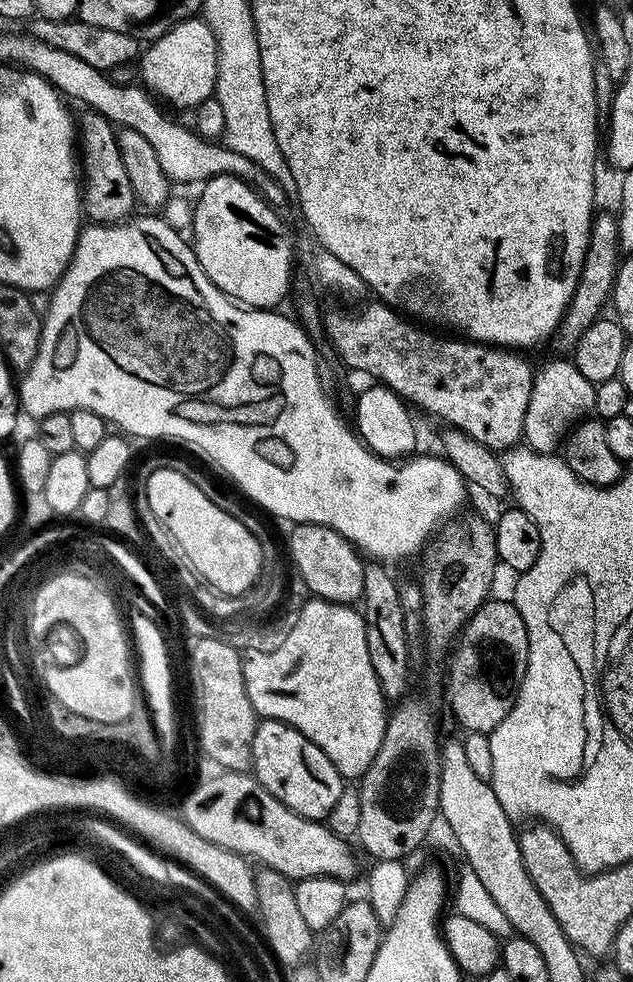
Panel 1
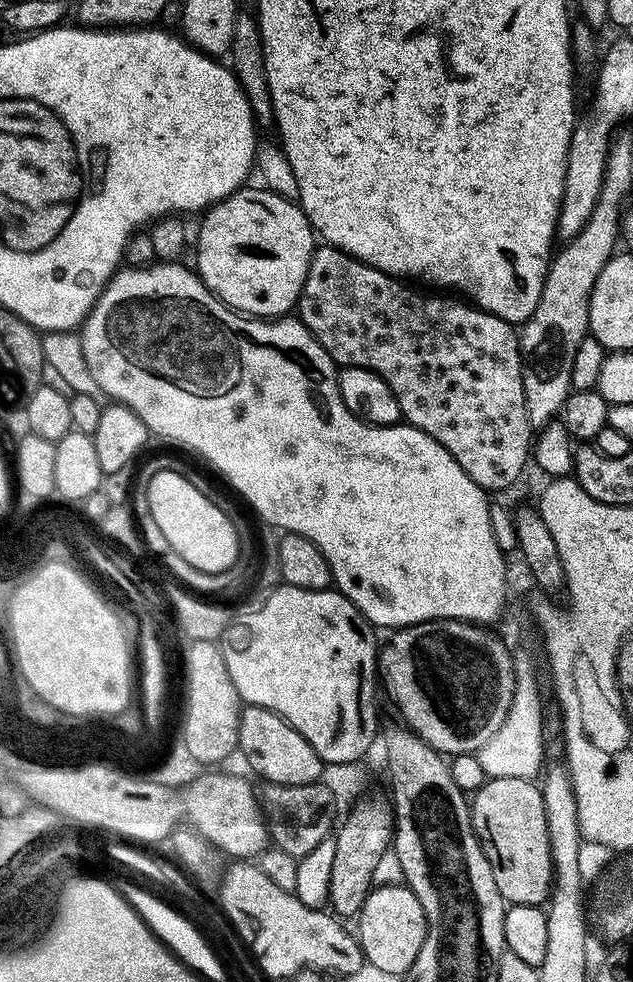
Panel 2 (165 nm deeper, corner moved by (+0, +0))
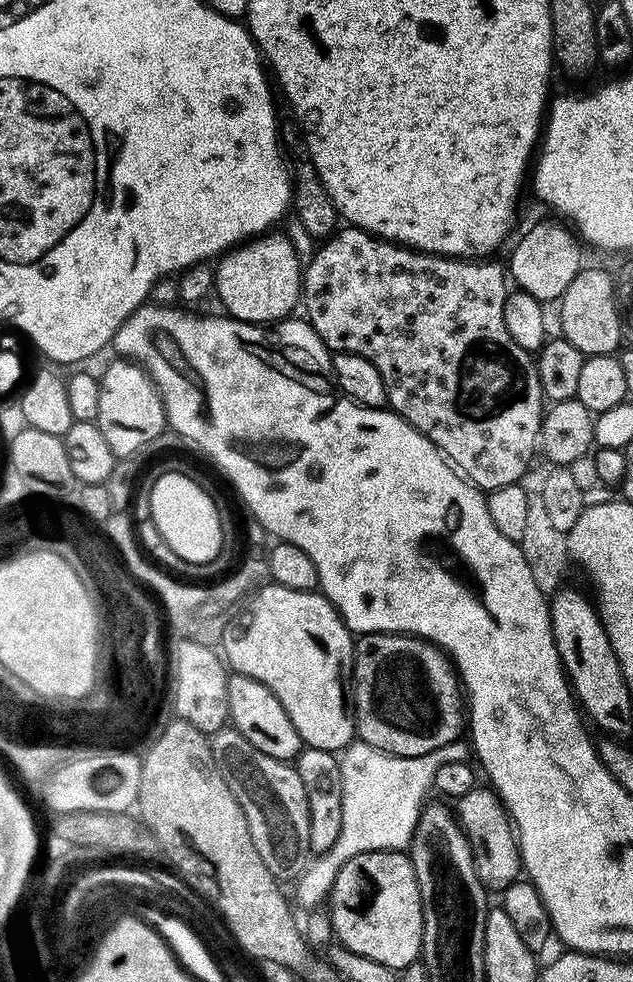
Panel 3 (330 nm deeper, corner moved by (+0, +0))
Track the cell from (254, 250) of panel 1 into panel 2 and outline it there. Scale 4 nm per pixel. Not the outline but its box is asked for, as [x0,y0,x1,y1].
[194,186,318,318]

